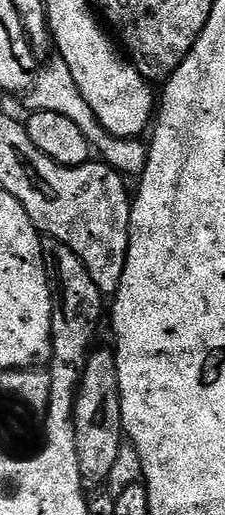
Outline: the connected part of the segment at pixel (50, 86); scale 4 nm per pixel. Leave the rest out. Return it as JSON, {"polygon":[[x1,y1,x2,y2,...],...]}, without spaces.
{"polygon":[[53,57,39,71,36,84,28,91,26,101,28,101,27,109,29,111,58,112,60,115,74,120,74,124,78,124,78,128,82,128,82,136,86,136,93,151,105,164,112,166,120,174,129,179,133,178,132,180,139,179,143,175,148,163,148,146,143,141,134,138,114,136,110,132,106,132,106,128,102,128,102,124,98,124,98,116,94,116,94,112,90,112,86,100,82,100,82,92,78,92,78,84,74,84,74,76,70,76,70,68,66,68,66,64,60,57]]}

